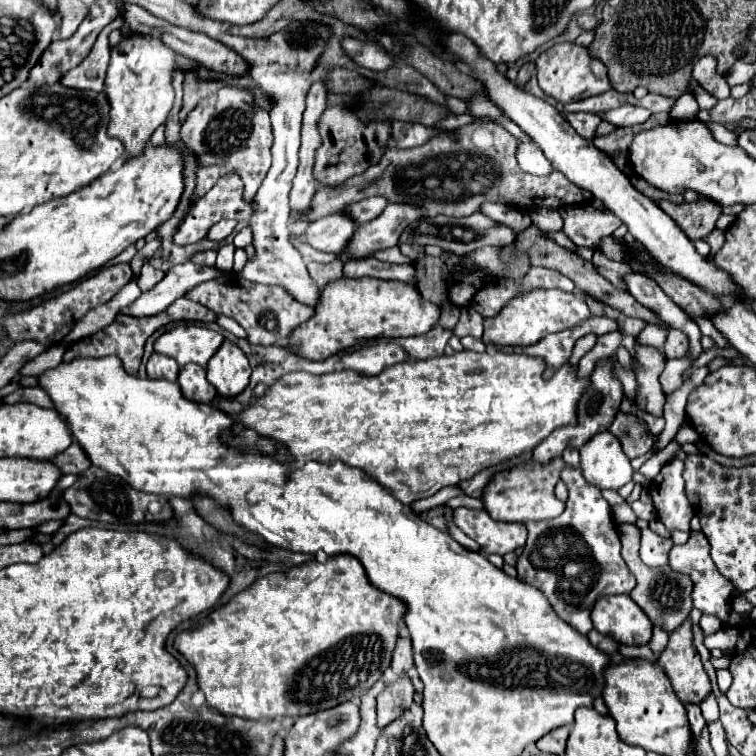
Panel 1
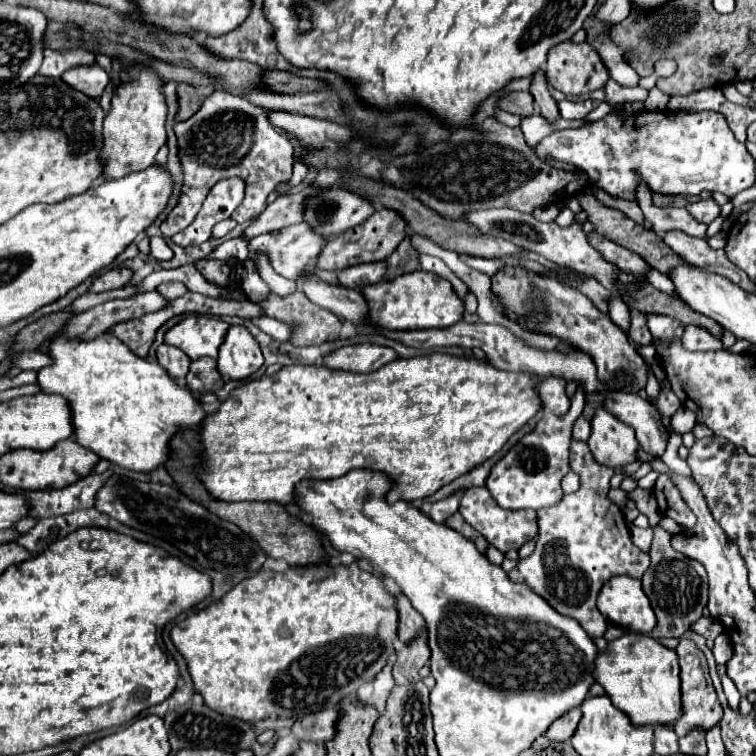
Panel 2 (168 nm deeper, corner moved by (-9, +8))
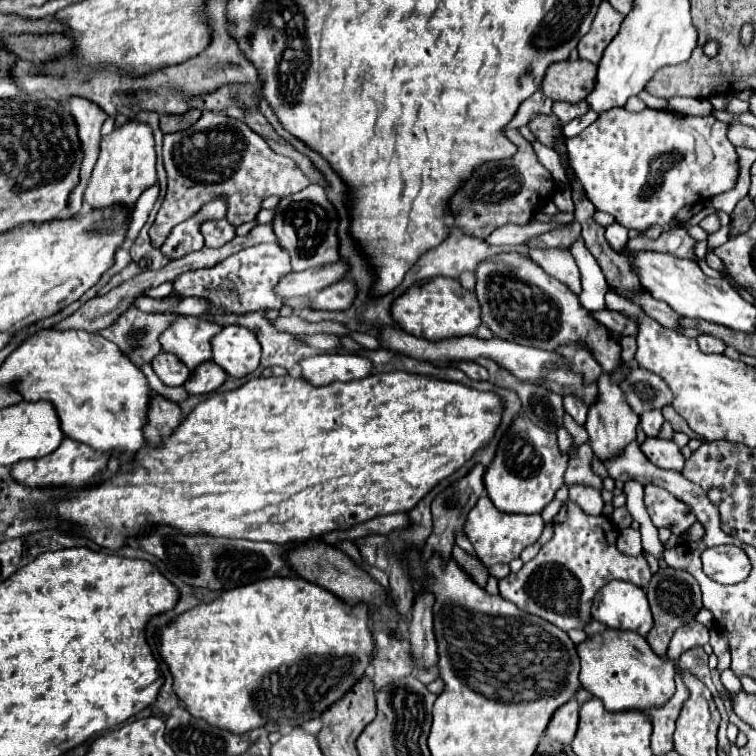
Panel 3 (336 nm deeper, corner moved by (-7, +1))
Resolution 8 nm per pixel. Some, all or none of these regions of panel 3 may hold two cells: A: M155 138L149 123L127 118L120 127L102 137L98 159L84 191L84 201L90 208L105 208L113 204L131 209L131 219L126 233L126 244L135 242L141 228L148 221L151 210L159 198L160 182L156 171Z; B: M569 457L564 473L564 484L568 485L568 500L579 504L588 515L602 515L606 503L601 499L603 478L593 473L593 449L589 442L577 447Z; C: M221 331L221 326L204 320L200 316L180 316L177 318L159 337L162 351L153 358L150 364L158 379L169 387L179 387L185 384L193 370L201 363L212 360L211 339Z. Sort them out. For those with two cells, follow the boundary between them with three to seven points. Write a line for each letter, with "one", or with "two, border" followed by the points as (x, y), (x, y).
A: two, border (157, 181), (149, 186), (130, 208)
B: two, border (568, 485), (583, 483), (600, 490)
C: two, border (162, 350), (172, 352), (191, 371)

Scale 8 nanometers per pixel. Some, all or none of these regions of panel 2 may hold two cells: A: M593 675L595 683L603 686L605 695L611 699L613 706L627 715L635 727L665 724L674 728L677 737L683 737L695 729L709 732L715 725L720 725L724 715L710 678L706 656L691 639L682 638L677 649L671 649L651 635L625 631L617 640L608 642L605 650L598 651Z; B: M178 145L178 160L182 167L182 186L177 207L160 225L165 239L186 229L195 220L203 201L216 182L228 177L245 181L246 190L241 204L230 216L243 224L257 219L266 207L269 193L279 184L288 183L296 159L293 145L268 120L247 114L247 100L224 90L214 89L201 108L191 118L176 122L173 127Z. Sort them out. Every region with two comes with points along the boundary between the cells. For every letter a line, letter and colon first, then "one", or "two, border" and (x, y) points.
A: two, border (676, 649), (675, 653), (679, 667), (681, 714), (672, 723), (673, 726)
B: one

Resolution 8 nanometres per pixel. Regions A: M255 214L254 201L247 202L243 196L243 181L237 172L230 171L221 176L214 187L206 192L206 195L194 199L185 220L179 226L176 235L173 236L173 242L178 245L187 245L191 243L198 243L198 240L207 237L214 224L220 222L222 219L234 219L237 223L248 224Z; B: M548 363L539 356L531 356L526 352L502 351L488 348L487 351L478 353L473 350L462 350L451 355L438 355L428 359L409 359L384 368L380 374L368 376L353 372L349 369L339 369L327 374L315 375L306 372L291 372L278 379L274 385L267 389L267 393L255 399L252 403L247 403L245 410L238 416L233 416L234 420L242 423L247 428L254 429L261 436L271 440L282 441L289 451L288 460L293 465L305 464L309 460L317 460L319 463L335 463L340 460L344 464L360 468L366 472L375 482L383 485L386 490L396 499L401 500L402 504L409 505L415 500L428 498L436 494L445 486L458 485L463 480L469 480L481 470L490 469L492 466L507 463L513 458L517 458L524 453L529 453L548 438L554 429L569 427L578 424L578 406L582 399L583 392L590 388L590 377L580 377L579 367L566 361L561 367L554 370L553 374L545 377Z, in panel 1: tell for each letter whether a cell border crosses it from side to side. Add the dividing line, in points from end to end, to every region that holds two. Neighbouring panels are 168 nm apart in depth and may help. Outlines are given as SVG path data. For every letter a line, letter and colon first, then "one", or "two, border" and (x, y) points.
A: one
B: one

